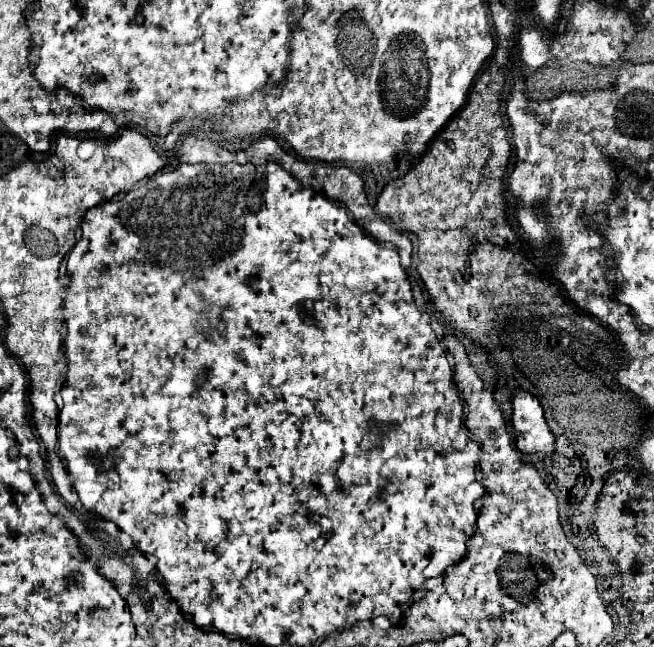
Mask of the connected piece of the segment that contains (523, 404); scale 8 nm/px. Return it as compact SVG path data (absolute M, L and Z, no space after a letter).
M516 390L512 428L522 454L554 454L554 434L544 420L540 402L532 394Z

